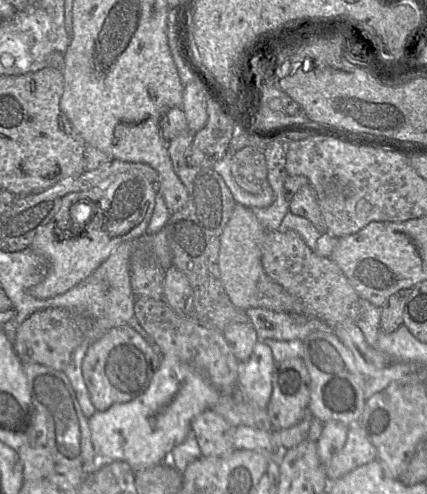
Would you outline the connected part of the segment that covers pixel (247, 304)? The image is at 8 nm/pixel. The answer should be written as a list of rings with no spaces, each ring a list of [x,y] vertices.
[[[236,203],[220,238],[218,265],[225,292],[239,309],[266,308],[275,312],[303,314],[304,303],[273,281],[261,262],[262,247],[267,231],[251,208]]]

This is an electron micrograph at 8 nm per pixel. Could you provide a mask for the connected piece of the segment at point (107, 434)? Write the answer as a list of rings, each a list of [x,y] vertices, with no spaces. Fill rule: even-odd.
[[[162,355],[160,367],[153,376],[149,384],[149,387],[143,394],[141,394],[140,396],[129,402],[113,404],[106,411],[96,411],[88,419],[93,446],[99,458],[102,461],[123,461],[126,462],[135,472],[146,468],[150,468],[162,462],[167,462],[169,460],[169,455],[171,454],[172,450],[185,440],[185,438],[189,434],[189,431],[192,431],[191,429],[192,420],[203,411],[207,409],[212,409],[216,405],[218,400],[219,400],[218,392],[204,377],[202,377],[199,373],[193,370],[189,365],[180,361],[178,358],[174,356]]]

